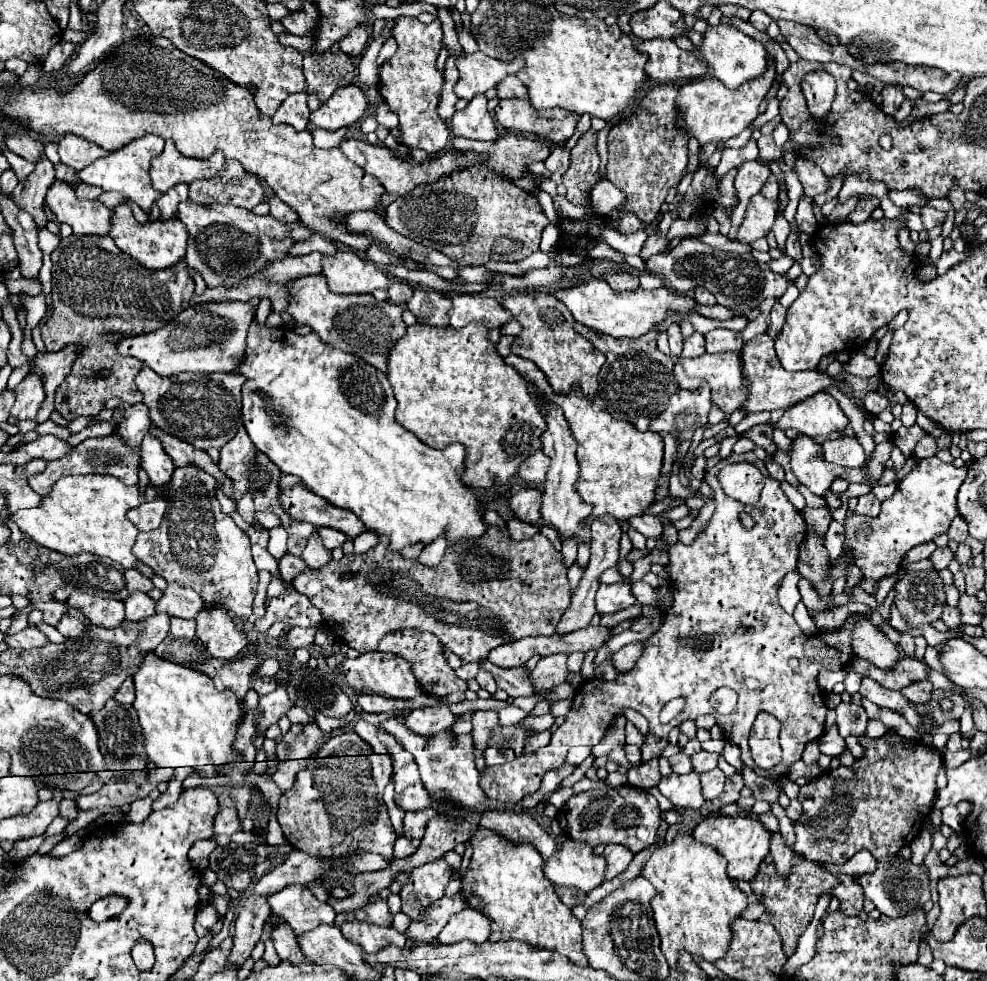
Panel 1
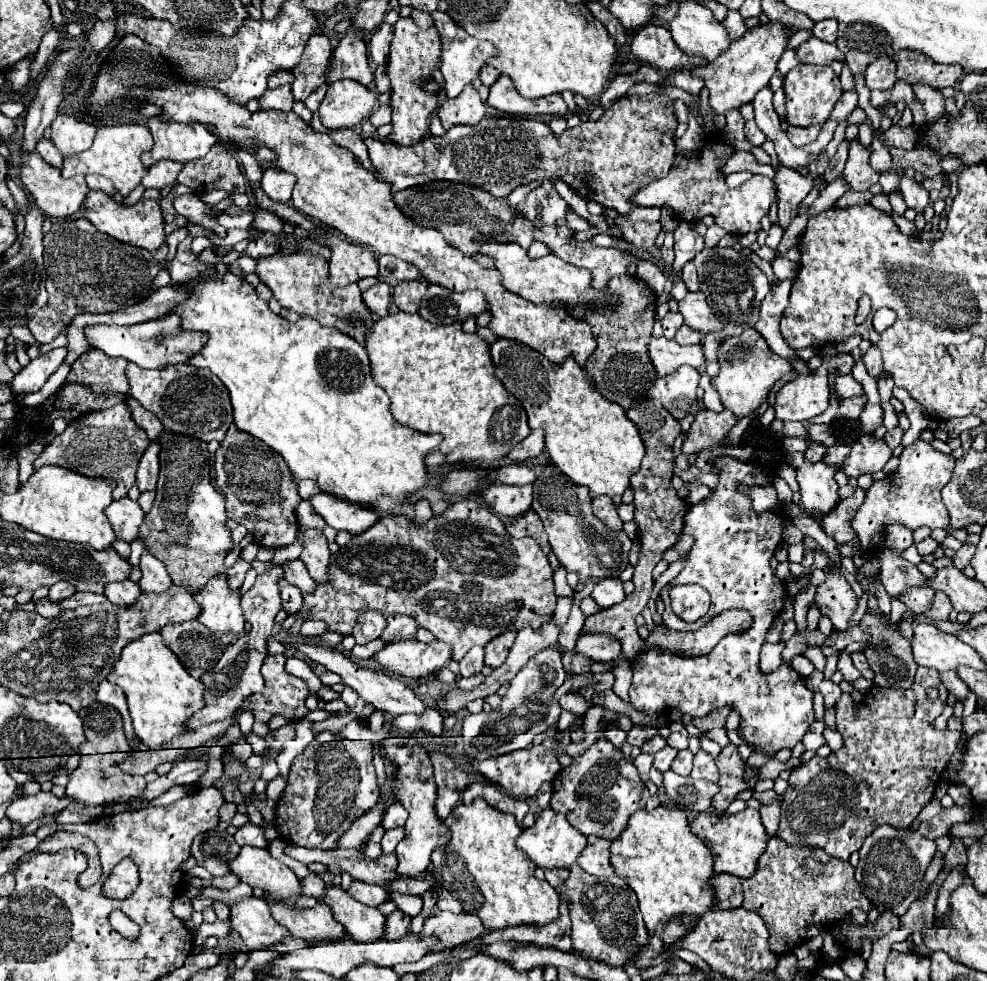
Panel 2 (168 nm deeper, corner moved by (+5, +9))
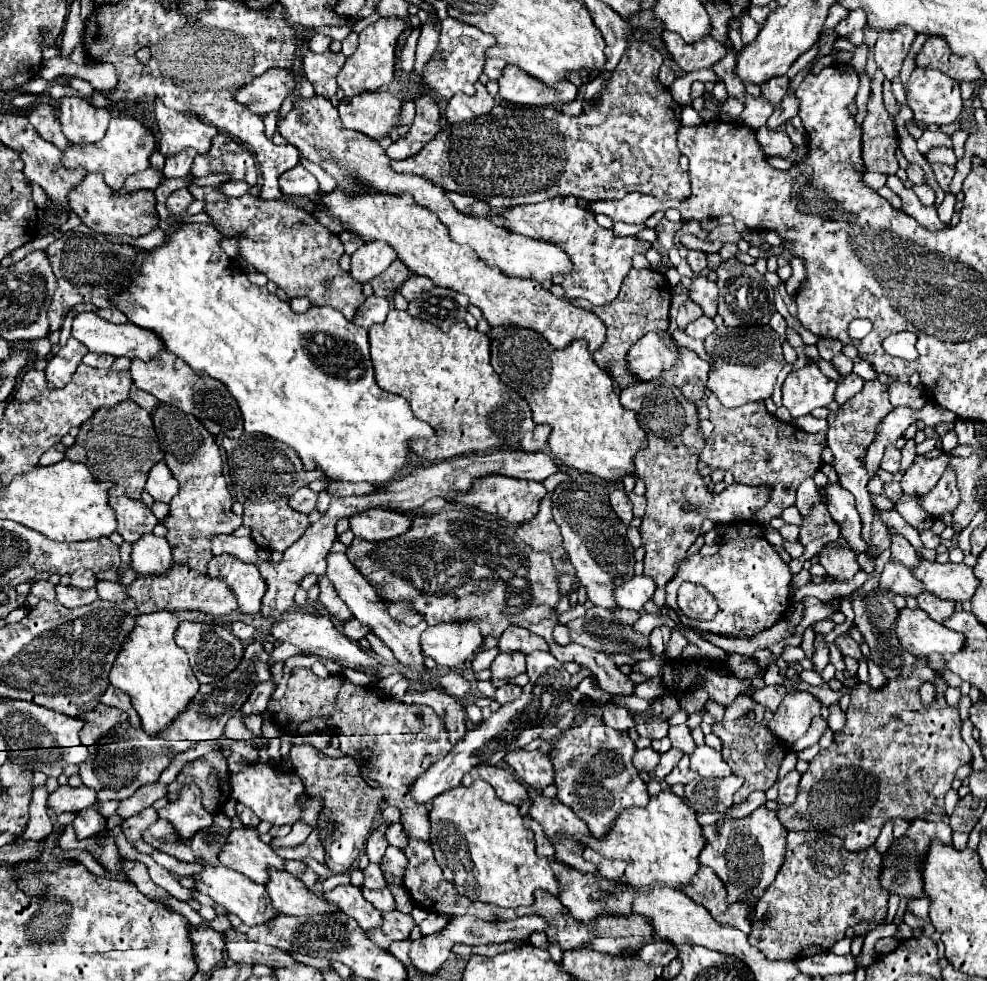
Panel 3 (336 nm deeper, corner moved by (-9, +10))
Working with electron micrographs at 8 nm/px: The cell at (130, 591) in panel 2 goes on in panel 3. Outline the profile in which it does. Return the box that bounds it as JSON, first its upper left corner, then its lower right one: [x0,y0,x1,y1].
[96,582,128,602]

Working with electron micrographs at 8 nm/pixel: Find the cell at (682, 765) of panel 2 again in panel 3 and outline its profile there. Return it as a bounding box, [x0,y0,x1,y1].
[664,756,698,786]

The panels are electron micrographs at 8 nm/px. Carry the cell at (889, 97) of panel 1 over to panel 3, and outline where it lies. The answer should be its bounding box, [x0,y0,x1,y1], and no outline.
[876,26,916,80]

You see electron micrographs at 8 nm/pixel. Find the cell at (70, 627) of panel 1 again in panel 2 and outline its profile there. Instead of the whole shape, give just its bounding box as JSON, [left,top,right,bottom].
[36,597,62,619]

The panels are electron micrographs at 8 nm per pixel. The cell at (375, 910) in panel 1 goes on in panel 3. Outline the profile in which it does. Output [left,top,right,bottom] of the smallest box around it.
[364,864,386,890]

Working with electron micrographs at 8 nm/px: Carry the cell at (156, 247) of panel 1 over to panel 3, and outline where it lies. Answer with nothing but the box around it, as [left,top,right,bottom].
[70,174,158,238]

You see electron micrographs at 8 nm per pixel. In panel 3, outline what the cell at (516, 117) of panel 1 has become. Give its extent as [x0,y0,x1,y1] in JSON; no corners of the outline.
[500,66,576,106]

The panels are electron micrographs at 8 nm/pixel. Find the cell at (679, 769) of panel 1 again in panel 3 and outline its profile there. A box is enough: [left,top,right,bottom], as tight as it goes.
[654,748,684,778]

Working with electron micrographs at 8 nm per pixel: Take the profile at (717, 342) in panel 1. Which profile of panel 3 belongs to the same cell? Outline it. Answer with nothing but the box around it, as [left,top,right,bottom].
[690,276,718,318]

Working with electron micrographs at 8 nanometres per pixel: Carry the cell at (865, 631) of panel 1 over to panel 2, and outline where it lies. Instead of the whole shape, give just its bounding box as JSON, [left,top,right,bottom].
[814,569,858,629]

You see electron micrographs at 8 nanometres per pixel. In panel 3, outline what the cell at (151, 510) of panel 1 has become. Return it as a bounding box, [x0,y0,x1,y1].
[110,498,158,542]

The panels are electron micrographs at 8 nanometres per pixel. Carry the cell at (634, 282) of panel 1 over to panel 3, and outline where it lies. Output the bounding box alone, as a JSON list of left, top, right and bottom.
[504,196,650,306]

